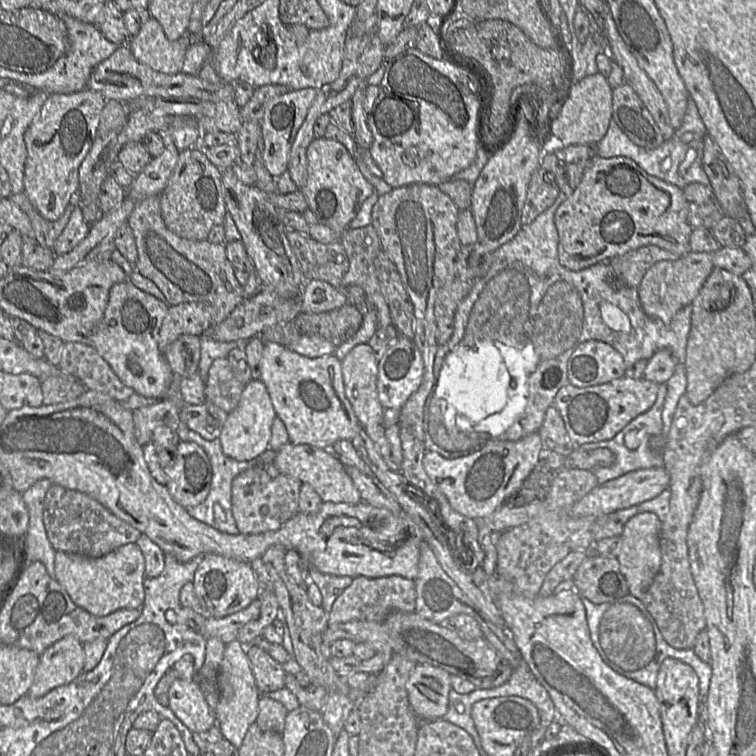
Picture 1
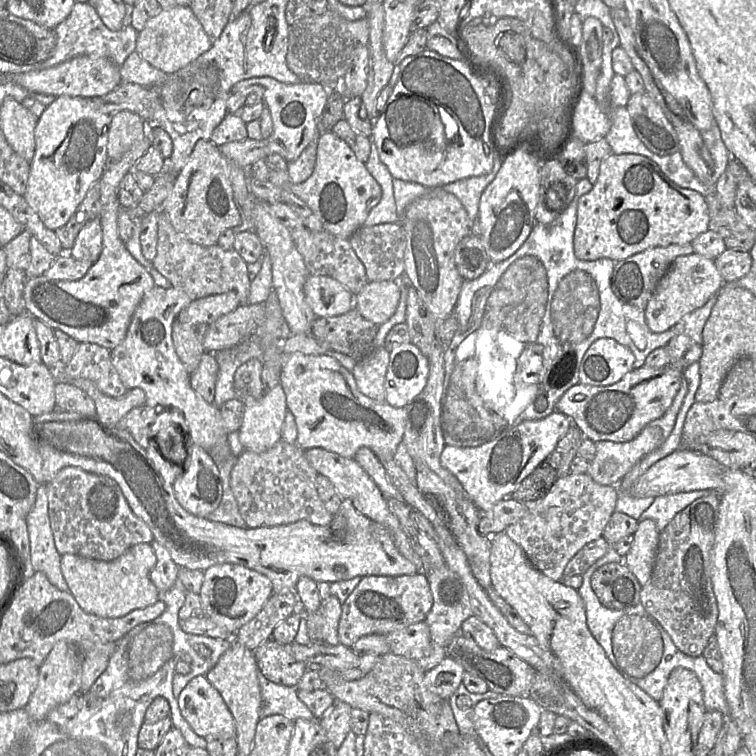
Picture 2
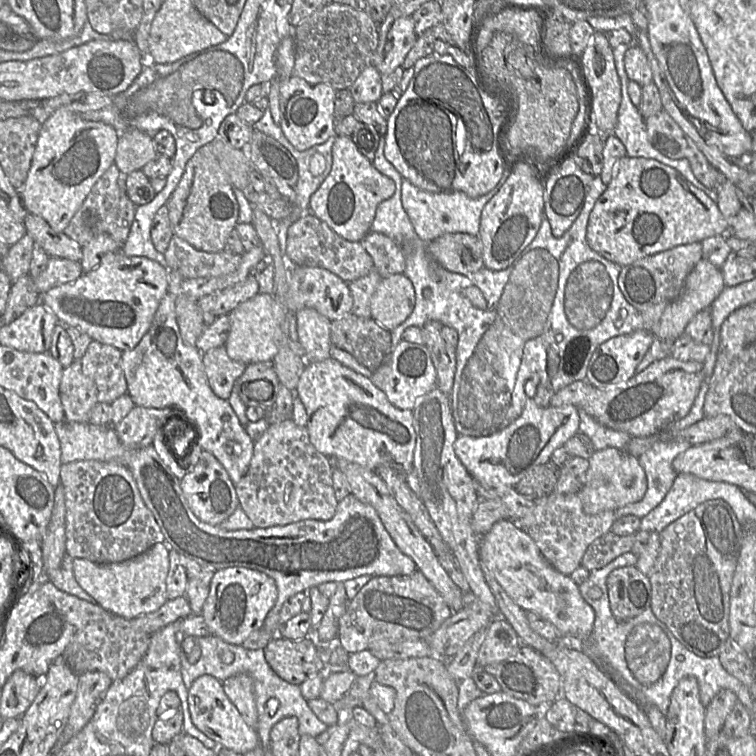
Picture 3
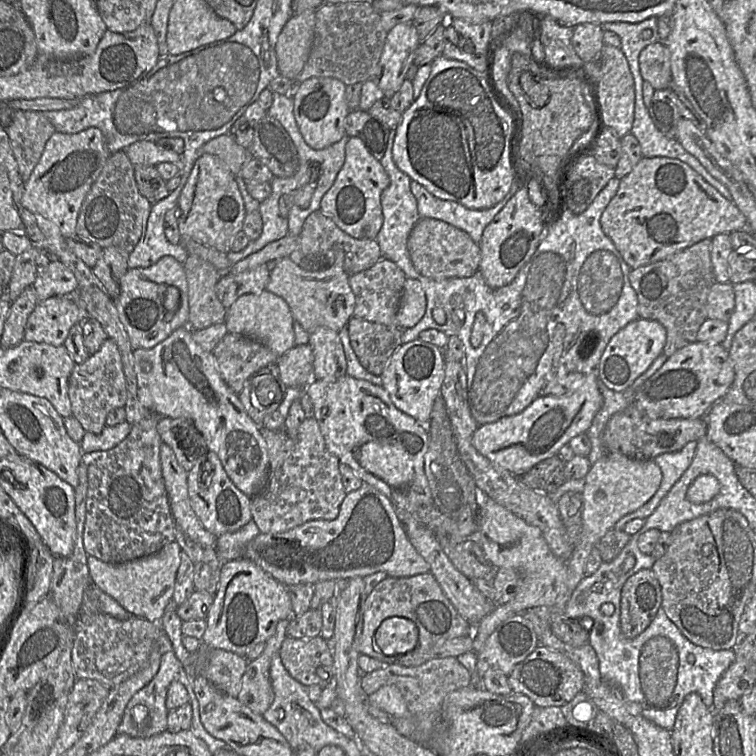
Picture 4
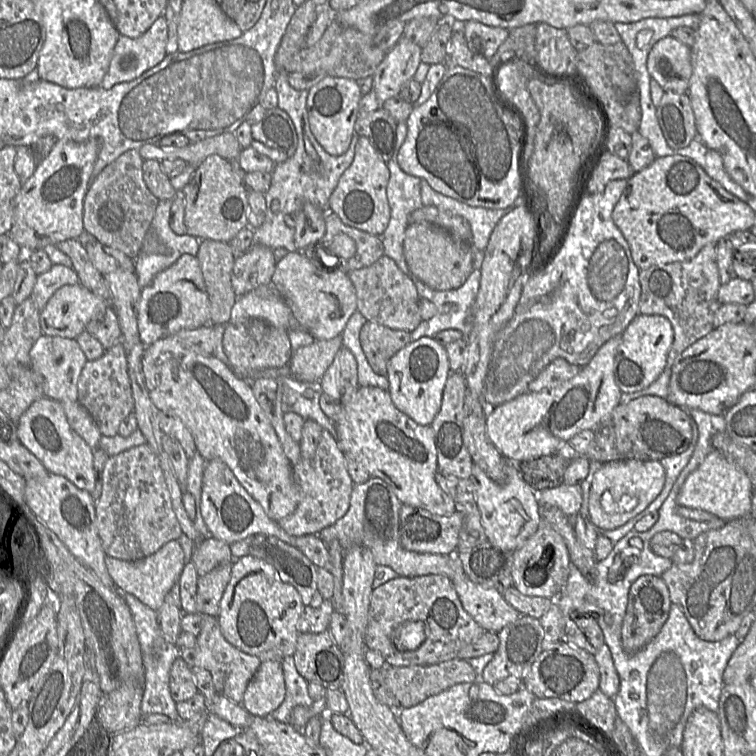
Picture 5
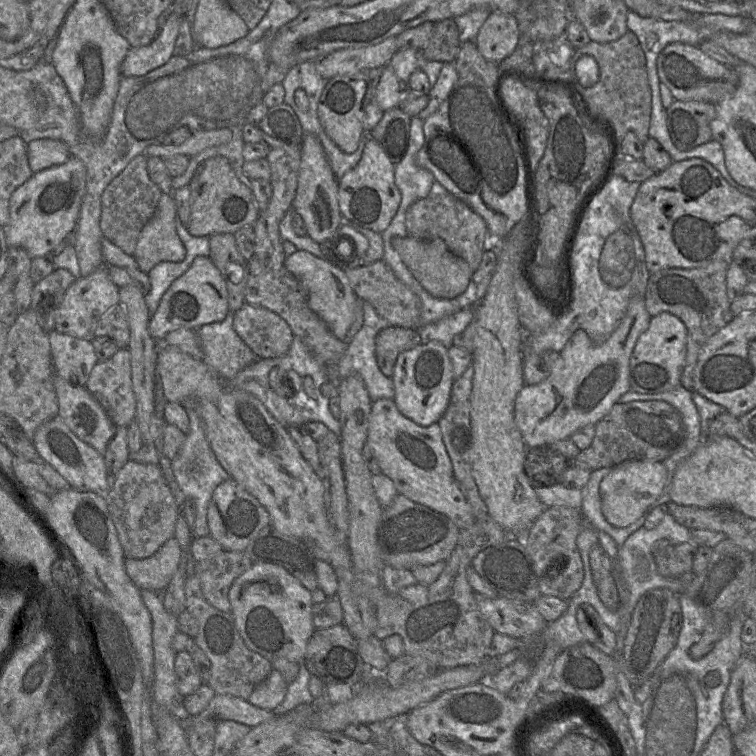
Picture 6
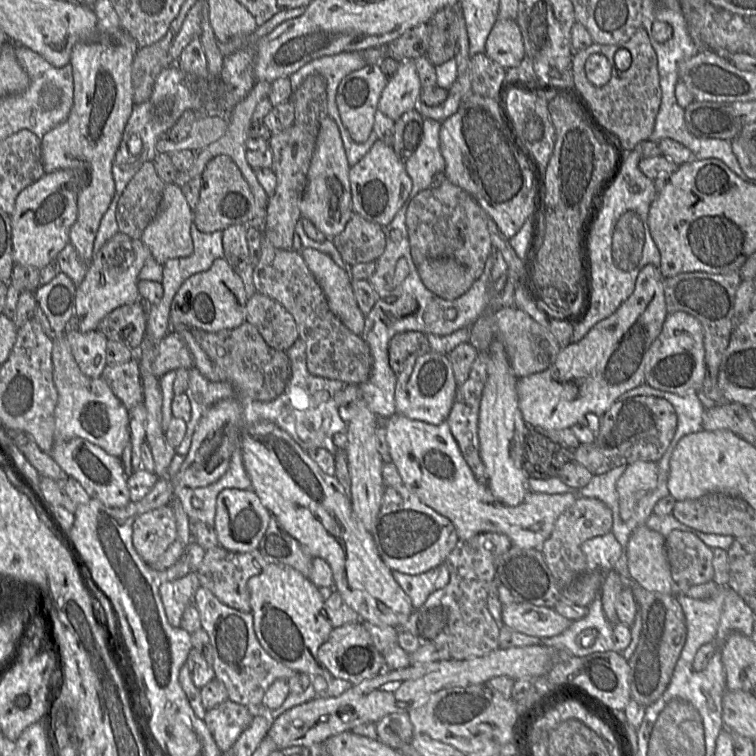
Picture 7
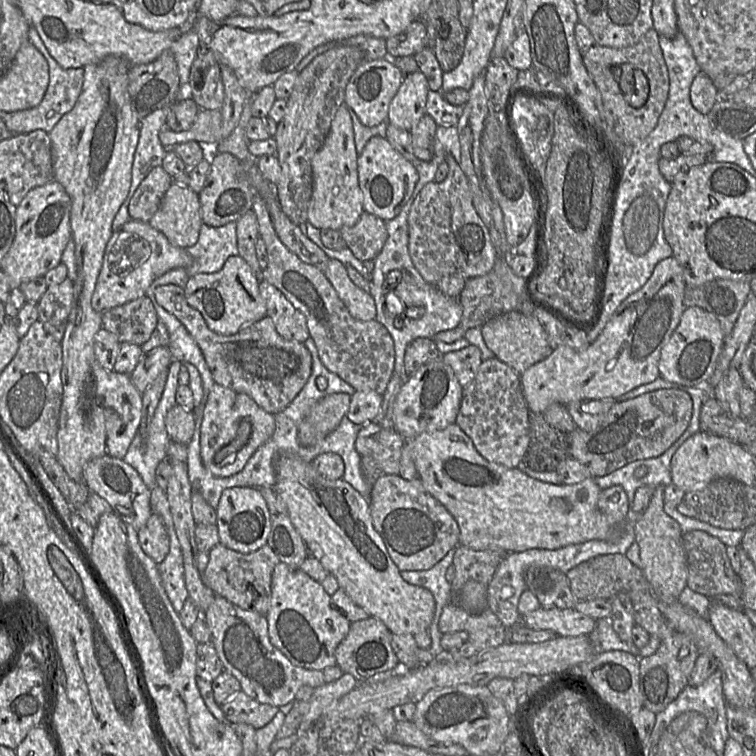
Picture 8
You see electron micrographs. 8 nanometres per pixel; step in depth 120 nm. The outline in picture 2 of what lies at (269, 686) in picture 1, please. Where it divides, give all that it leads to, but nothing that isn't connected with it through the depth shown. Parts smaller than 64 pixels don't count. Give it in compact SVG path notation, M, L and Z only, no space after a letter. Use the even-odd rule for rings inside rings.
M268 639L254 651L259 671L271 682L296 687L307 671L304 662L297 661L285 648L285 645Z

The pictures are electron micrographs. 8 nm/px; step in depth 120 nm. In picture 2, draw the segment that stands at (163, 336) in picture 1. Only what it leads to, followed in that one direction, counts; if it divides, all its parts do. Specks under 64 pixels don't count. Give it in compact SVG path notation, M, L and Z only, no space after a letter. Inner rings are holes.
M233 291L207 296L192 301L176 317L181 323L211 325L221 316L234 311L241 302Z

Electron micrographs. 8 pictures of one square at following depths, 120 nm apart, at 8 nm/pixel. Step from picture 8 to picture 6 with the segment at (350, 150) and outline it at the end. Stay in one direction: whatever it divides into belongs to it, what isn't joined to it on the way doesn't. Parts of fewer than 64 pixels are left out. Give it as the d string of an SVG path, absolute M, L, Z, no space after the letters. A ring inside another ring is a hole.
M316 135L302 139L302 158L293 210L303 218L308 236L318 243L332 238L343 217L338 202L339 180L335 176L321 141Z

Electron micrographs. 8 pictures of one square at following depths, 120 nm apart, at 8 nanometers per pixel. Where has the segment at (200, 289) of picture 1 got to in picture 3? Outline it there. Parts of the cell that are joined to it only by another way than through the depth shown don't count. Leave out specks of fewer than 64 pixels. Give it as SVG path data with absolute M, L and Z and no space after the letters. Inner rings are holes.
M173 235L165 250L165 266L186 279L217 277L234 272L241 260L240 254L226 251L205 252L194 248L184 239Z

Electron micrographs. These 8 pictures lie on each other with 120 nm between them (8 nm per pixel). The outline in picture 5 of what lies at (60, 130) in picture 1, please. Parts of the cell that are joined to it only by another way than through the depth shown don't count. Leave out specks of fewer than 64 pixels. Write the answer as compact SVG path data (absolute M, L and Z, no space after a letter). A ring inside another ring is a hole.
M95 138L84 142L58 140L49 154L40 158L33 175L23 182L14 198L13 224L8 235L24 251L82 237L84 198L99 149L100 141Z

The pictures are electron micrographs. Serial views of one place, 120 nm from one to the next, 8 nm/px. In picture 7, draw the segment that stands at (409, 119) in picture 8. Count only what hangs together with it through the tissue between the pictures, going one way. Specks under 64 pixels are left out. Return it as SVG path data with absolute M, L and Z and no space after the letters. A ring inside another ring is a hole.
M414 60L400 61L398 69L388 79L378 103L378 110L394 121L416 109L421 102L422 87Z

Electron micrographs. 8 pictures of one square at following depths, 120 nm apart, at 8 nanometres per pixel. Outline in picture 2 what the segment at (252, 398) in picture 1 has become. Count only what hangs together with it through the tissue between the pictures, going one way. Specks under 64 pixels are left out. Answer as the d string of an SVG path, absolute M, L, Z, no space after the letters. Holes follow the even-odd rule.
M281 387L266 389L264 395L254 402L244 403L242 423L238 430L238 441L245 450L264 452L281 440L282 426L288 411L286 396Z

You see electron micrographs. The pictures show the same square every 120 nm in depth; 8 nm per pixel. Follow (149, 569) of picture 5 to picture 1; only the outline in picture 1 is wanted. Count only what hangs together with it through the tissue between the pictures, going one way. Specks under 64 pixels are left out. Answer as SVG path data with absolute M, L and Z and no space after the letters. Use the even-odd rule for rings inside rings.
M136 543L123 545L99 558L56 551L54 577L78 607L95 616L106 616L119 609L143 606L145 567L144 555Z

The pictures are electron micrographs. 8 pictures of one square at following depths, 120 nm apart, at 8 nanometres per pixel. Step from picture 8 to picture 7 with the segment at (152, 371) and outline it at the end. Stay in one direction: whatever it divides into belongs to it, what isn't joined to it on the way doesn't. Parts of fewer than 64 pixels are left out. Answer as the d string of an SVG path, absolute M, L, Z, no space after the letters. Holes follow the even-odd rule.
M170 331L156 344L152 368L158 378L169 371L178 368L190 369L192 366L194 366L192 354L178 331Z

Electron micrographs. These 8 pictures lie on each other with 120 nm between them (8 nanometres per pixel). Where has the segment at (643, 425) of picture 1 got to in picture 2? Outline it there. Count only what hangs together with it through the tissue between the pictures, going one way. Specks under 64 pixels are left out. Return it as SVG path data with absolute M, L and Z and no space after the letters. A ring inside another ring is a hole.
M683 378L681 387L677 392L671 406L665 412L665 414L650 422L634 439L627 442L613 442L613 441L598 441L596 442L596 457L593 461L590 461L587 469L587 474L597 483L601 485L616 486L626 476L633 466L645 455L659 447L669 436L673 430L676 422L677 414L680 410L684 397L688 390L688 384ZM606 462L615 462L617 469L613 473L604 472L604 464Z

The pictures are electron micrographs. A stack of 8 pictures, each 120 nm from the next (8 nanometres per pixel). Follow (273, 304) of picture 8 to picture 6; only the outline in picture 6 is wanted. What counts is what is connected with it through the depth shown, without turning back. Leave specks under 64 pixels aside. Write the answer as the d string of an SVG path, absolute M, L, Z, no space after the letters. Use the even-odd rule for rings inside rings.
M247 303L233 313L233 328L259 359L283 356L294 337L289 325L279 315Z

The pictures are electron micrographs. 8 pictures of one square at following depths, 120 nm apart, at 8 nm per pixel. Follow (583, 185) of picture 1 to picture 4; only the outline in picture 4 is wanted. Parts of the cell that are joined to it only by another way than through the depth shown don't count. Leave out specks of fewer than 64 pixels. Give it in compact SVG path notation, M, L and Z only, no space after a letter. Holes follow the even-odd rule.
M651 157L642 158L632 171L620 180L620 185L616 195L612 198L606 209L601 215L600 223L603 232L613 241L615 247L620 252L625 262L635 269L641 266L646 266L653 262L663 260L673 254L688 248L697 242L705 239L712 239L719 234L730 234L732 232L746 229L747 220L743 213L737 208L732 200L724 197L717 189L706 182L693 168L688 164L672 158L666 157Z

